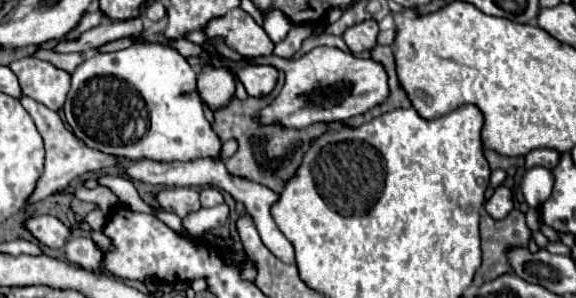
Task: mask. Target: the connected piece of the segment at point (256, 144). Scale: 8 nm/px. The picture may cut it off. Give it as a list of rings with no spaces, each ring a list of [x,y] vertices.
[[[273,93],[269,97],[259,97],[259,99],[247,97],[245,101],[239,101],[237,97],[233,97],[225,107],[213,113],[211,129],[221,137],[227,135],[227,139],[235,139],[239,145],[237,153],[225,161],[229,173],[247,177],[279,193],[279,189],[283,189],[283,181],[287,181],[287,177],[291,177],[291,173],[297,171],[299,161],[303,159],[303,153],[307,151],[307,145],[311,143],[311,139],[325,133],[325,125],[311,125],[307,129],[301,129],[299,133],[295,133],[295,129],[275,129],[275,125],[271,125],[271,129],[255,129],[255,125],[251,125],[247,117],[251,117],[255,109],[263,109],[263,105],[269,105],[273,99],[275,99]]]

